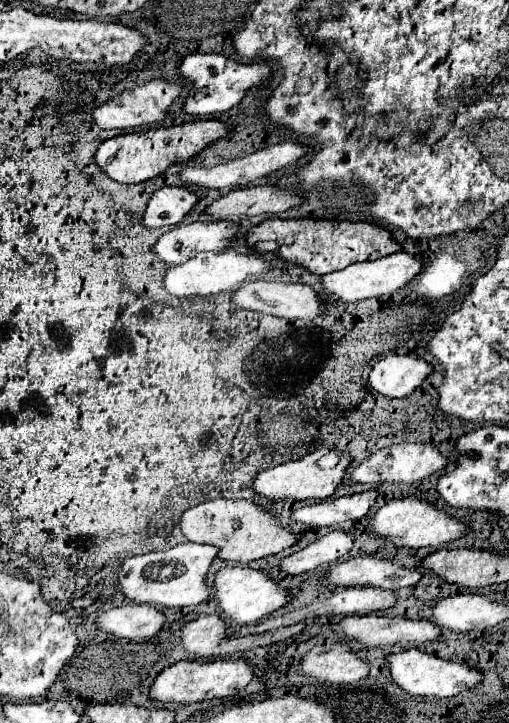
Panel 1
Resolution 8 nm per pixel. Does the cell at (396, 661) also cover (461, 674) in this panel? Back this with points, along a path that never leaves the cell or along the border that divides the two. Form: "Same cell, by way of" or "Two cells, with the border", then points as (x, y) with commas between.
Same cell, by way of (418, 674)

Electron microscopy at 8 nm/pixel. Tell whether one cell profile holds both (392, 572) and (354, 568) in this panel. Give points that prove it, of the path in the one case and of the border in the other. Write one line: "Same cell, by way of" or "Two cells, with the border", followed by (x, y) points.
Same cell, by way of (373, 572)

